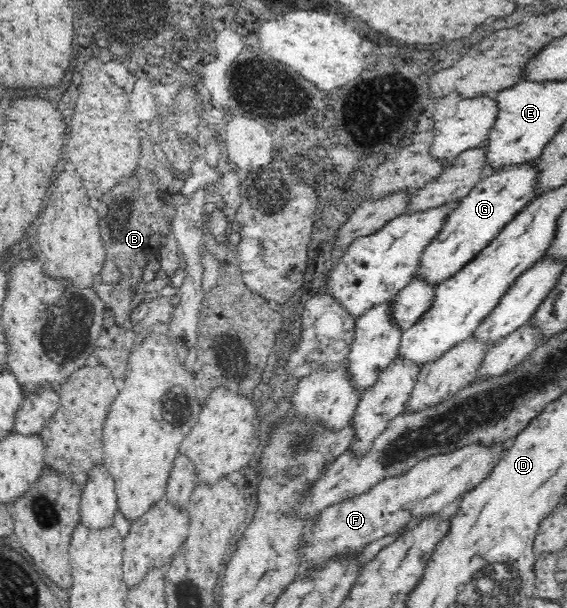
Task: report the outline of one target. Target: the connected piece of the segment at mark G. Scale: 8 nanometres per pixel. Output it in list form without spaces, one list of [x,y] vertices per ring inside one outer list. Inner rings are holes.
[[[536,162],[481,178],[471,193],[461,199],[445,217],[439,234],[423,247],[413,279],[435,287],[455,276],[483,248],[487,247],[525,206],[533,200],[536,182]]]

